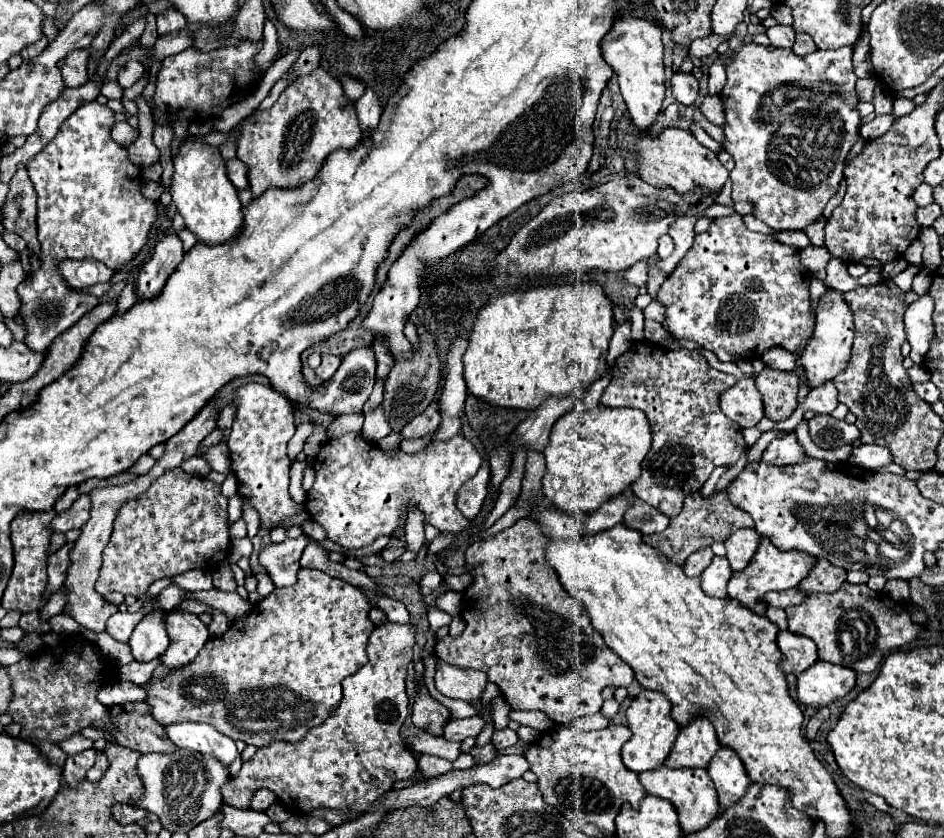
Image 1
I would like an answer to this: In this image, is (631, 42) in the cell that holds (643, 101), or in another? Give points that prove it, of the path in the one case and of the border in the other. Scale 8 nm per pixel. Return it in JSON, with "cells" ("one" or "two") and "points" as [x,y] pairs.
{"cells":"one","points":[[641,72]]}

